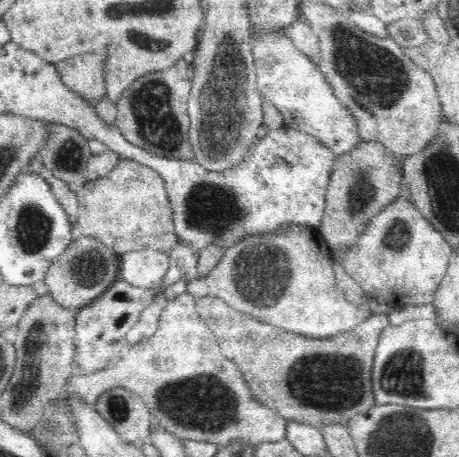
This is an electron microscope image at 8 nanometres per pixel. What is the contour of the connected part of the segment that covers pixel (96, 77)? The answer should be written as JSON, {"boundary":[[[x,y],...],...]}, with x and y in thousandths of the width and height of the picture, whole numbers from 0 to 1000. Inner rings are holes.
{"boundary":[[[170,118],[120,138],[148,197],[181,214],[200,236],[233,206],[227,175],[229,118]]]}

